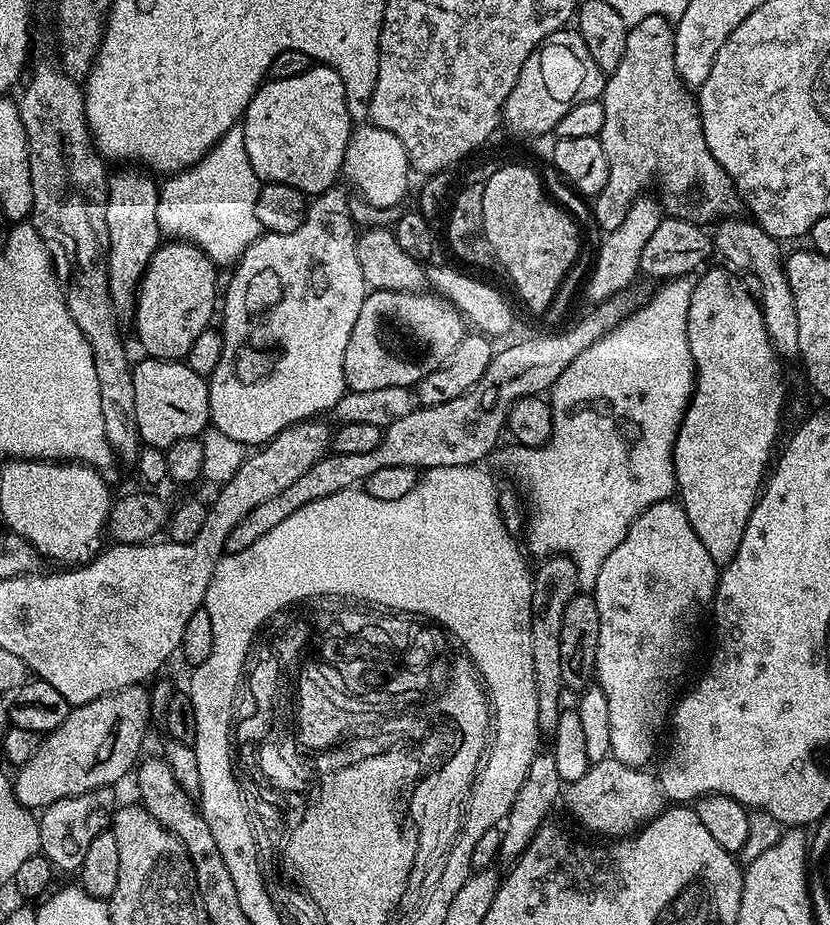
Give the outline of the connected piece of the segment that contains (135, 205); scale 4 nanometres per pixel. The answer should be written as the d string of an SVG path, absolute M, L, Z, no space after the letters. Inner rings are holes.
M124 166L121 172L112 172L108 178L108 201L106 202L106 230L108 231L108 289L110 290L110 302L114 309L121 317L131 317L136 311L136 298L141 280L144 279L144 272L148 268L148 264L152 261L152 256L162 243L160 235L160 227L158 226L158 202L160 201L160 189L157 181L152 181L153 177L147 171L137 170L132 166Z

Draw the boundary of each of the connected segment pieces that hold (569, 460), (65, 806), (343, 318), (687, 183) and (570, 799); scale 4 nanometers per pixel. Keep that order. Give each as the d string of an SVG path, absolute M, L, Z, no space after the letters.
M691 275L672 278L661 283L660 289L652 297L645 299L640 307L632 312L621 324L610 334L606 334L590 350L582 350L566 370L552 383L550 389L550 403L552 405L552 437L543 448L522 448L511 446L504 453L501 451L500 464L517 480L524 484L528 491L528 500L532 503L532 509L526 512L526 528L528 524L528 548L536 558L547 558L553 554L569 556L574 562L576 573L578 574L578 585L581 589L592 590L596 587L596 579L605 564L606 558L614 554L614 549L618 547L618 542L626 538L626 530L635 520L644 513L650 506L658 502L669 499L676 492L676 471L672 461L672 451L676 435L680 429L680 423L684 417L684 411L688 408L688 402L692 399L694 385L696 382L696 368L692 364L692 355L688 345L688 315L690 314L690 298L692 297L692 286L694 280Z
M111 787L95 788L86 794L78 794L70 798L62 798L58 802L49 804L47 808L39 813L40 821L40 851L52 863L53 869L60 870L65 868L66 871L75 873L82 866L86 852L90 847L90 842L102 834L111 825L113 815L118 807L118 801Z
M333 186L328 191L323 192L320 196L315 197L308 205L308 213L306 218L302 222L302 226L298 226L298 230L294 230L290 234L285 236L273 236L271 234L262 234L258 237L248 249L245 250L244 255L236 261L234 267L231 269L232 277L228 280L228 289L223 289L222 292L222 316L224 312L224 324L222 323L222 331L224 334L224 349L222 350L222 358L218 362L218 366L212 372L210 379L208 380L208 415L210 417L211 427L216 428L222 434L226 434L226 438L234 438L234 442L243 444L245 446L263 446L268 441L275 438L282 430L286 430L292 424L298 424L303 420L310 420L319 417L321 414L331 413L332 408L337 402L339 402L346 391L346 385L344 382L344 359L346 358L346 342L350 342L350 330L354 330L354 322L358 322L358 314L362 310L362 302L365 296L368 295L370 289L367 284L364 283L362 278L362 266L358 266L358 250L356 249L356 237L358 235L357 225L354 223L351 216L350 196L340 189L340 186Z
M662 16L642 18L642 22L629 27L626 50L618 68L607 77L604 85L602 103L606 110L606 122L602 122L599 137L602 150L606 150L606 162L610 162L610 178L606 178L606 187L602 194L594 197L591 205L595 227L600 227L601 233L618 230L622 218L626 218L626 210L630 210L636 197L648 190L655 180L660 191L658 199L661 209L669 217L708 226L708 223L711 225L735 217L739 213L736 211L741 211L742 201L731 178L722 166L718 166L714 154L710 154L710 146L706 146L697 97L682 82L674 66L675 33L673 21Z
M608 757L606 759L602 759L602 761L598 763L594 763L591 767L588 768L586 775L583 775L577 782L569 784L565 787L565 790L562 794L562 802L565 803L569 810L588 828L600 832L602 834L606 834L608 838L624 838L634 833L640 831L645 825L647 825L650 821L653 820L654 817L659 816L664 809L664 795L660 789L659 779L652 773L648 773L647 769L634 768L630 766L626 766L624 762L618 762L617 759L612 757Z

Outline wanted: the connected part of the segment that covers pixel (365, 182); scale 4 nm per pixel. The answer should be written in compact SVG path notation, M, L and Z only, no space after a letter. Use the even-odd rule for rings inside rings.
M375 126L357 127L352 133L344 155L343 179L348 179L357 188L363 201L372 207L395 209L395 204L404 200L408 192L408 172L410 165L406 146L390 134L390 130L382 130Z

